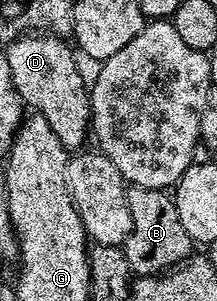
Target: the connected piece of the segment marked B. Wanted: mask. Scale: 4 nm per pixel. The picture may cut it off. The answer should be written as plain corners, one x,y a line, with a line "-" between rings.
131,185
127,190
127,202
132,227
121,248
132,274
162,273
192,256
191,236
189,231
185,231
185,226
181,224
181,215
177,215
175,198
170,192

